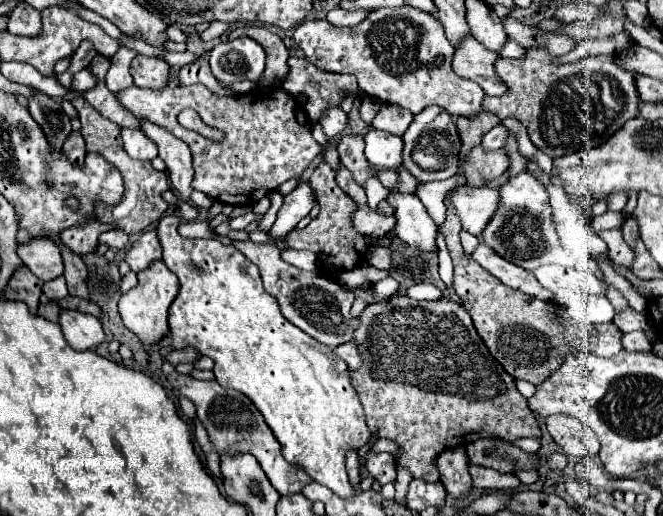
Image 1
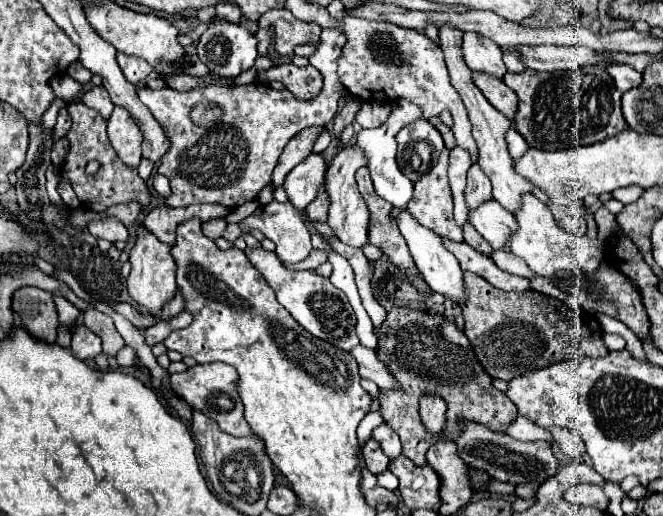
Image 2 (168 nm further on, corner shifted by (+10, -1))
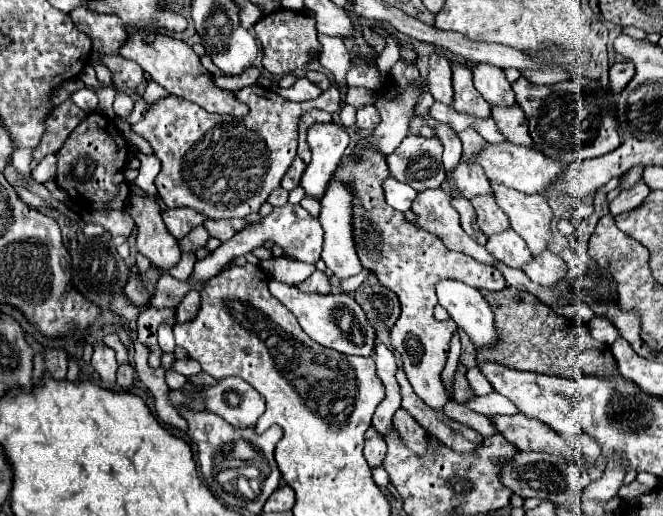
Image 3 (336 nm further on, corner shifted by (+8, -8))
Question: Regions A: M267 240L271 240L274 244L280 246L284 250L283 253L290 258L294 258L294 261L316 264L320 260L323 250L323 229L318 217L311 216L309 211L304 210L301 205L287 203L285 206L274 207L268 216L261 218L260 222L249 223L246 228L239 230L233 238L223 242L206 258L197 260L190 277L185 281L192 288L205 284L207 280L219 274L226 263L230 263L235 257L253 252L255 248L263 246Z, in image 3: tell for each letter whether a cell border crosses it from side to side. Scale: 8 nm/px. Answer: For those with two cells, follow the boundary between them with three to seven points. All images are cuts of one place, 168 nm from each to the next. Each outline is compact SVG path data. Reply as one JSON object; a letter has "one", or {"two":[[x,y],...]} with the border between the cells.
{"A":"one"}

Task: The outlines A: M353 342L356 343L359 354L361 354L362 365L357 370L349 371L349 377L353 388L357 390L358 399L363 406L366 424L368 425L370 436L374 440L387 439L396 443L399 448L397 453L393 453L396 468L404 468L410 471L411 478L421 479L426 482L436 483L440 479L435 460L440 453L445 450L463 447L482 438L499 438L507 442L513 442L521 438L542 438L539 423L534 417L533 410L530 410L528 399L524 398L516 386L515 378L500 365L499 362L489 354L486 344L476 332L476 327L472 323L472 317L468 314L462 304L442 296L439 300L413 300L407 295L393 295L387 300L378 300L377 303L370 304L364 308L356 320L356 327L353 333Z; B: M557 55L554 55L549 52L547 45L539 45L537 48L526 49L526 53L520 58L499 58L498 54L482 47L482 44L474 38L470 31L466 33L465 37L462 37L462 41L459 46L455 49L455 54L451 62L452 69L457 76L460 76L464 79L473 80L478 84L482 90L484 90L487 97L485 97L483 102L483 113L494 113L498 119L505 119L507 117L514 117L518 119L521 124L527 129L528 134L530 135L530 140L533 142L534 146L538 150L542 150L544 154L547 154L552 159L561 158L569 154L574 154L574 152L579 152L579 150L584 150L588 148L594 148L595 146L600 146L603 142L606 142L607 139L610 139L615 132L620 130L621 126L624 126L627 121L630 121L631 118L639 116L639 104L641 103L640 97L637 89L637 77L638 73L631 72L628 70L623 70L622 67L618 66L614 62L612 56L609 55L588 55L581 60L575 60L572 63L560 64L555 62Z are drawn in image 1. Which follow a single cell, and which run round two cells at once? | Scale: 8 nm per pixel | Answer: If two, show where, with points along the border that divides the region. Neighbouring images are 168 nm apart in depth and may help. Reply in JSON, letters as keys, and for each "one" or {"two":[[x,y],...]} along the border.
{"A":"one","B":{"two":[[498,57],[493,67],[506,91],[501,95],[487,97]]}}

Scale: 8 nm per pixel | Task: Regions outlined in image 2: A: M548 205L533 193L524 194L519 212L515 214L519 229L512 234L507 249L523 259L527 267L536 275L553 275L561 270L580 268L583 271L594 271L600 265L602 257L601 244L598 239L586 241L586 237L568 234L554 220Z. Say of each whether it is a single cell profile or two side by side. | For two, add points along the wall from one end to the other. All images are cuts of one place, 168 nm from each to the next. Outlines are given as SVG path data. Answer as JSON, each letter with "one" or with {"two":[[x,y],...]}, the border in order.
{"A":"one"}

